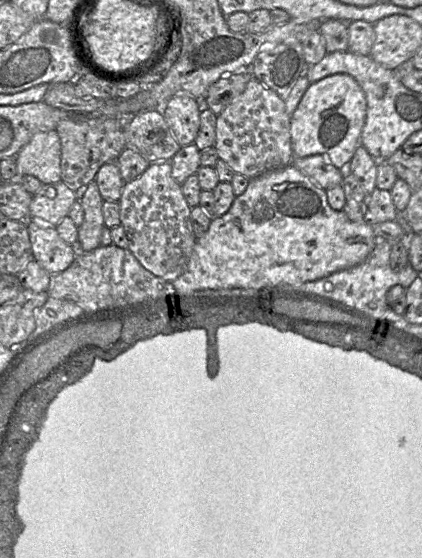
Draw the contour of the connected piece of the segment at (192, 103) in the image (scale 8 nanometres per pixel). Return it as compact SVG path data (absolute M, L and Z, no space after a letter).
M177 94L167 103L162 114L181 146L194 143L200 128L200 114L209 109L203 97L191 94Z

